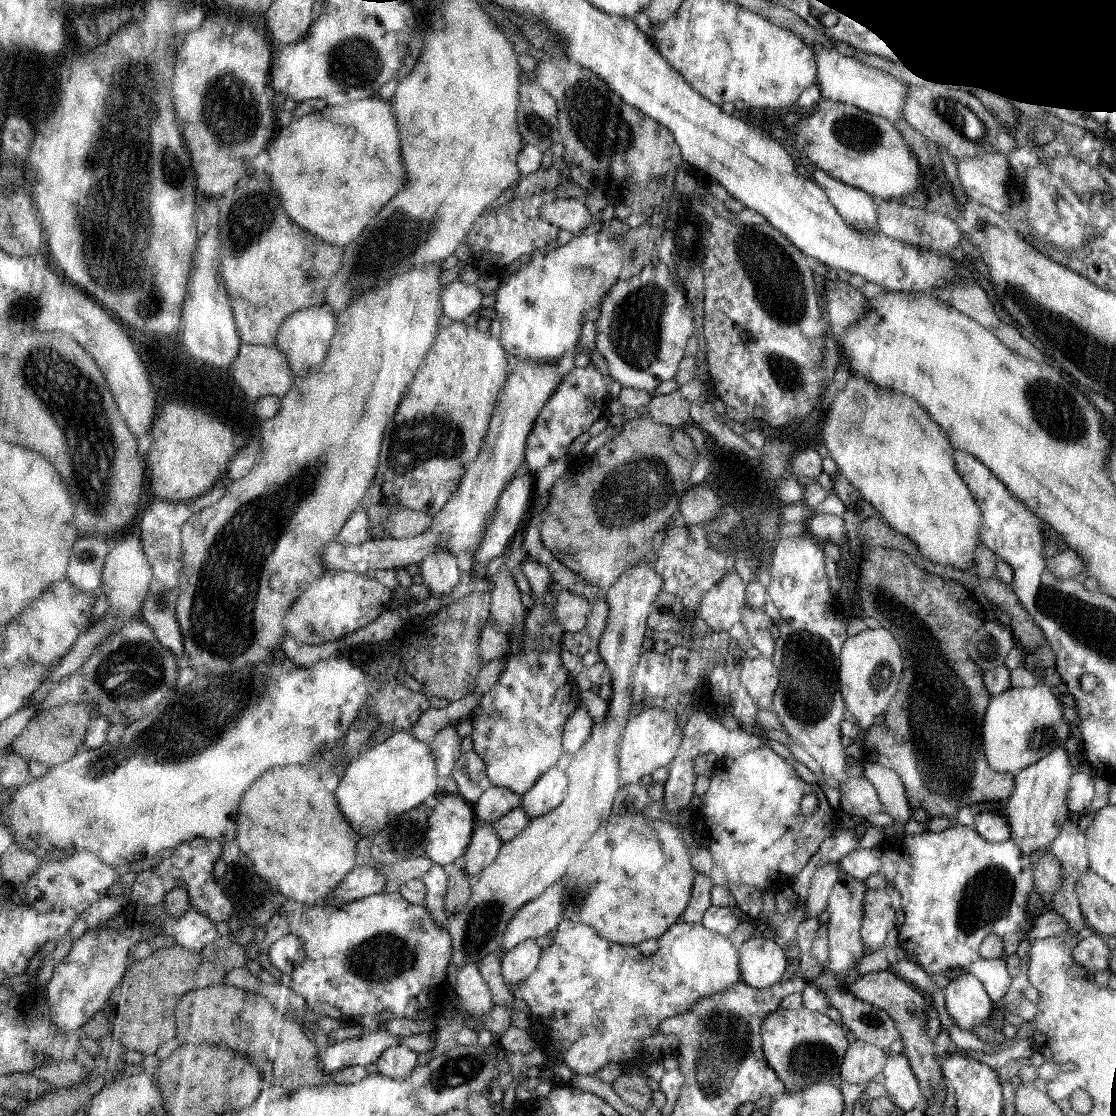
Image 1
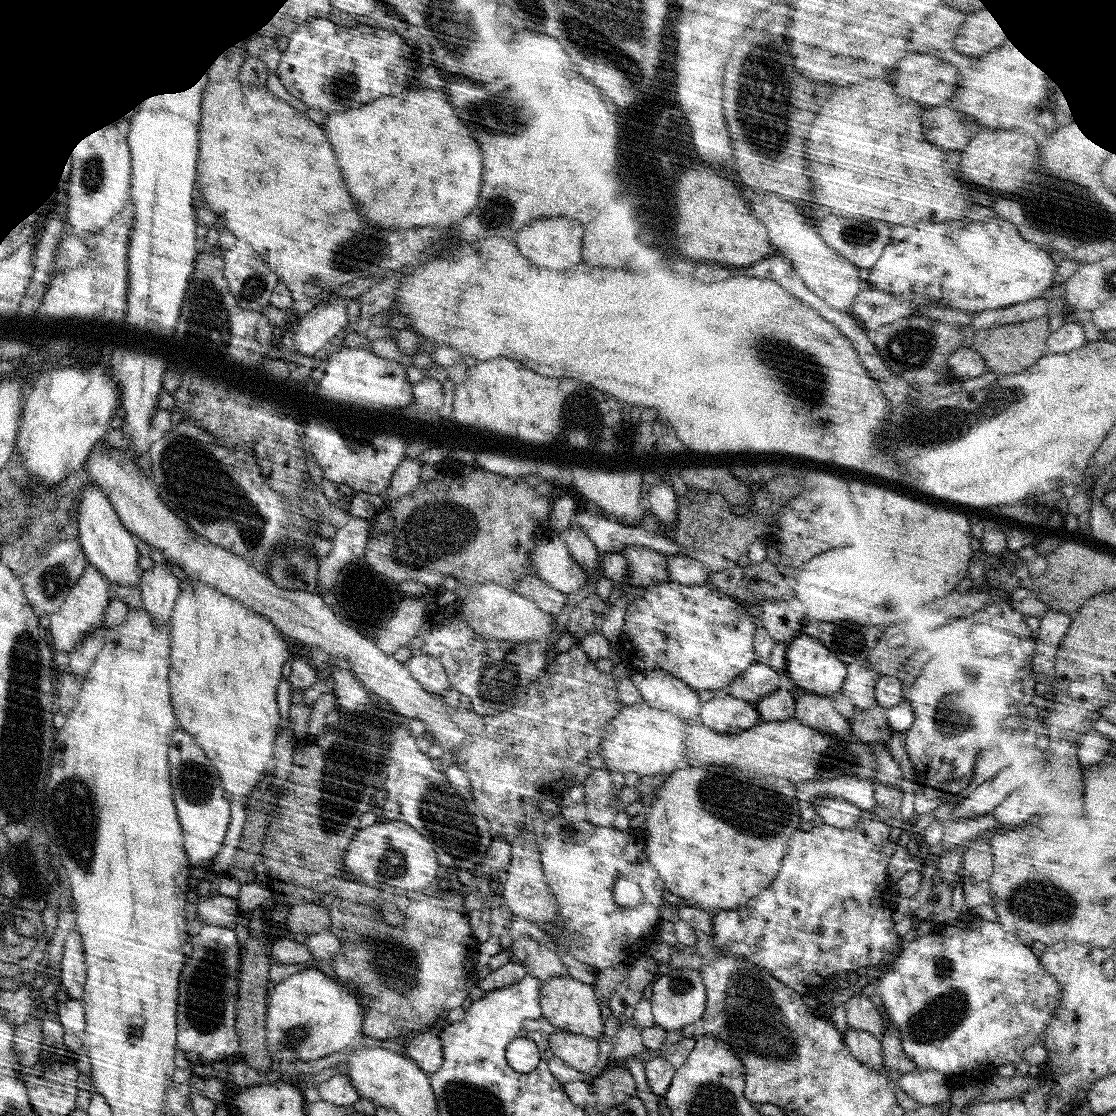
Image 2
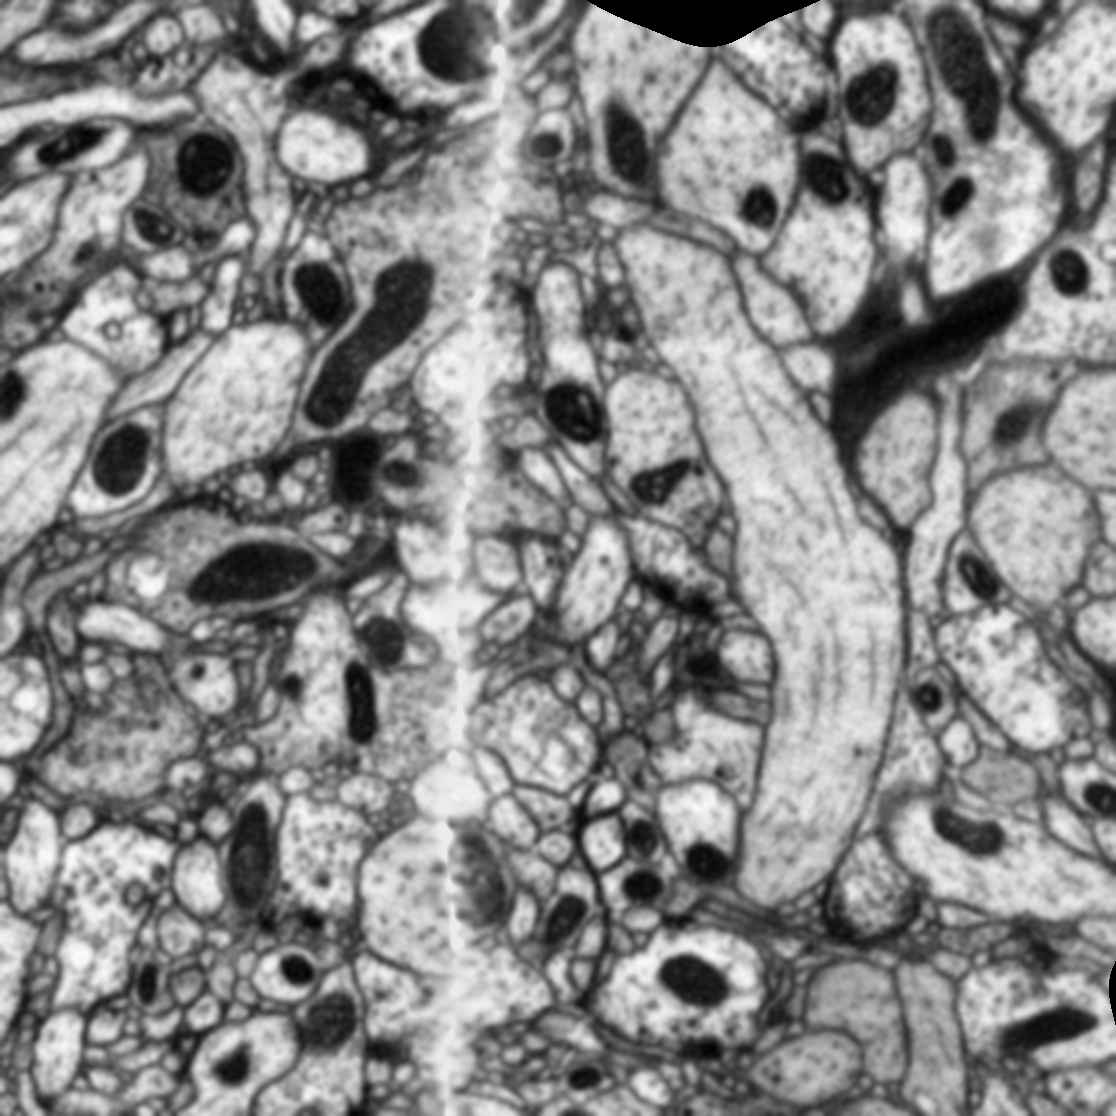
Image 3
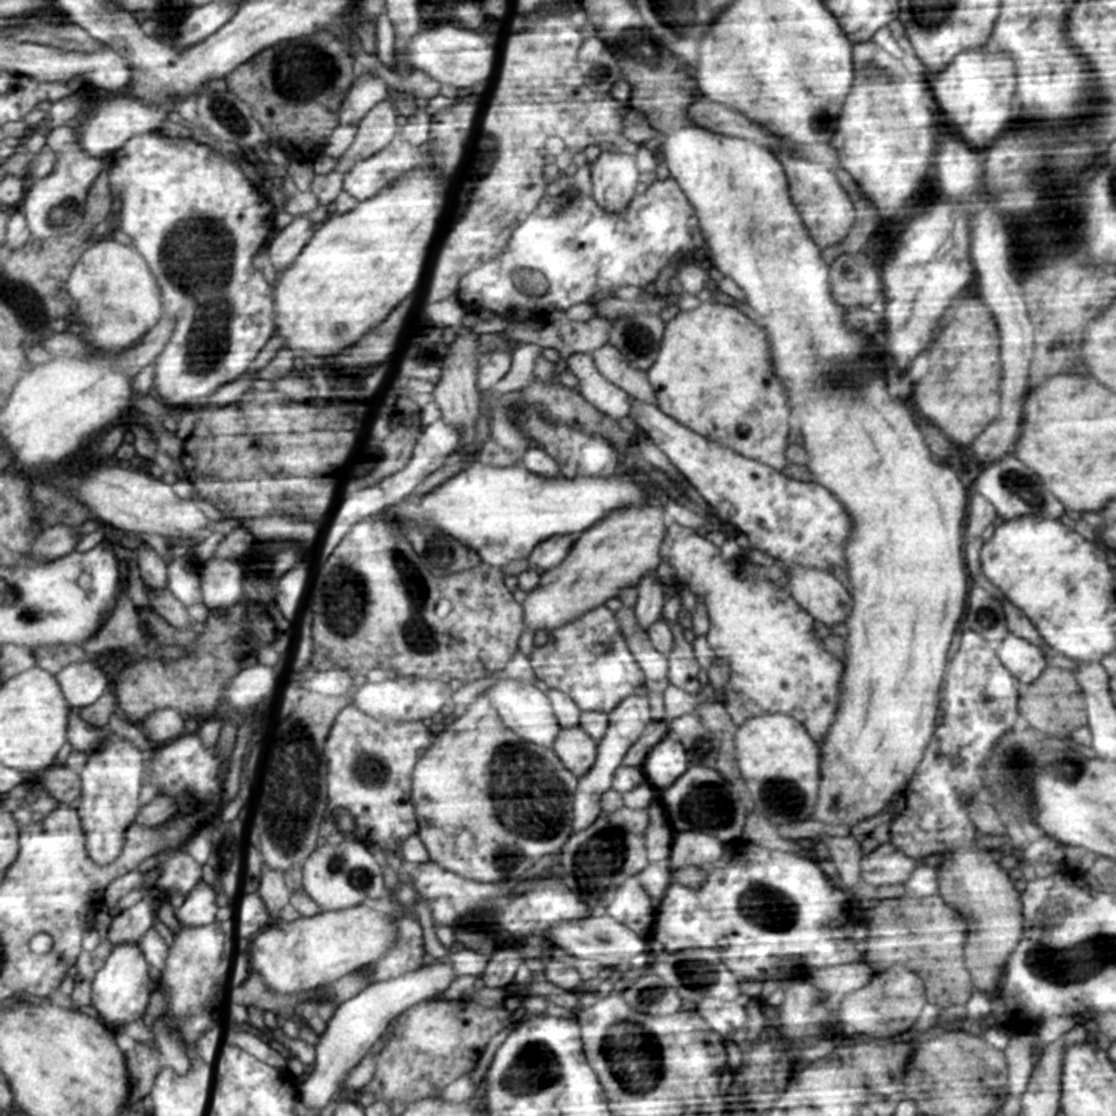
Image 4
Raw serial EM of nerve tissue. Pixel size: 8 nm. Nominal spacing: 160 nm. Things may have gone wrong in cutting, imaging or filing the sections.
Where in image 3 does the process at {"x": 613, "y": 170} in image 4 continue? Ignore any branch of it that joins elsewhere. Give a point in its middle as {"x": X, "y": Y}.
{"x": 571, "y": 399}

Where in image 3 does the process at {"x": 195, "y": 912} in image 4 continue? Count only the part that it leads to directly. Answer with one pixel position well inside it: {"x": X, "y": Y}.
{"x": 104, "y": 1029}

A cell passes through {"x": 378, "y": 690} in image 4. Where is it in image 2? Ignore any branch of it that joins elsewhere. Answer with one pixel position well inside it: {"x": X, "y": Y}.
{"x": 601, "y": 807}

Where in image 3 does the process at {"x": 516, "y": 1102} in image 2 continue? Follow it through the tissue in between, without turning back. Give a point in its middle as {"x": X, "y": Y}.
{"x": 99, "y": 930}

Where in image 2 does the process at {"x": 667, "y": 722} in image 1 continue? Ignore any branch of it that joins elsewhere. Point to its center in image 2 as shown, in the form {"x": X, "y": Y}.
{"x": 643, "y": 738}

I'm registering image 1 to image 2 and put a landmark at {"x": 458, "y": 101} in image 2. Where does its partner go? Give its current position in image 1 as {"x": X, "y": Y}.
{"x": 281, "y": 150}

